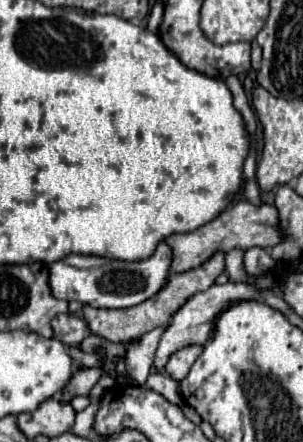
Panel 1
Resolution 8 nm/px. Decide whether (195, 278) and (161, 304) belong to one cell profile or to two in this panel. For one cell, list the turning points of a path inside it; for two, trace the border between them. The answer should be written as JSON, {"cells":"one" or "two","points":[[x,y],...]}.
{"cells":"one","points":[[181,294]]}

